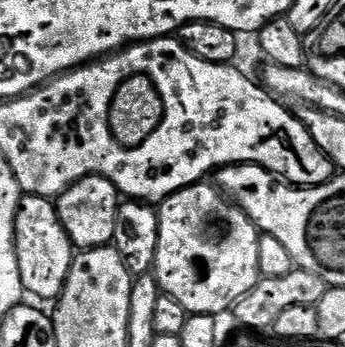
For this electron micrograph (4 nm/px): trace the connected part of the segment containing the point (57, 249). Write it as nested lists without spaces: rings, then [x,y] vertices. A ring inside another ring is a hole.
[[[23,195],[16,220],[16,250],[23,289],[44,300],[56,300],[66,285],[74,247],[63,230],[57,205],[44,196]]]

